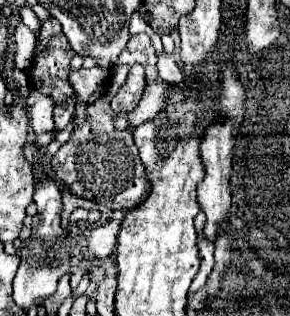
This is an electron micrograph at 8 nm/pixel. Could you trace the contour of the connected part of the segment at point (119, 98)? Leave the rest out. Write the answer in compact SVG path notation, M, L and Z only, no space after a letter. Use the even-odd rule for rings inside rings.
M129 75L123 87L117 91L117 95L111 101L111 107L115 113L127 113L135 111L141 97L143 97L143 75Z

